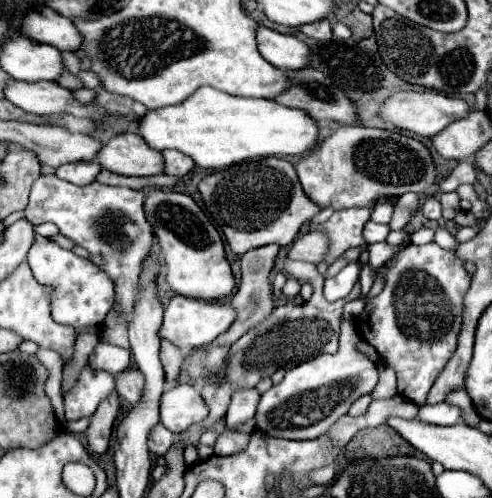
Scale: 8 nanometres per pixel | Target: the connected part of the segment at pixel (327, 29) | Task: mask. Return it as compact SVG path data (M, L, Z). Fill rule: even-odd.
M329 18L317 20L315 24L303 24L299 26L299 30L315 40L331 40L331 20Z

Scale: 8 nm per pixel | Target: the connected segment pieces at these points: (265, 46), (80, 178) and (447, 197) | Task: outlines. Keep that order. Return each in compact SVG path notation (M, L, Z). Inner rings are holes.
M259 26L255 32L259 54L273 64L275 68L301 70L309 64L309 48L289 34L279 34L265 26Z
M71 162L71 164L63 164L57 168L57 176L71 182L71 184L91 184L95 180L95 176L101 172L99 162Z
M449 192L449 194L437 194L437 198L443 204L443 218L451 220L455 216L455 212L459 210L459 194L457 192Z

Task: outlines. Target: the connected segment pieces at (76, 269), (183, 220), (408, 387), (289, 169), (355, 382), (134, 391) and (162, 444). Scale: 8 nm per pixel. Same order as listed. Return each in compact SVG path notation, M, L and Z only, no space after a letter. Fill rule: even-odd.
M35 234L35 240L29 248L29 266L33 270L33 276L41 282L53 288L53 318L59 324L75 326L77 332L91 332L99 328L87 328L87 326L101 326L103 318L111 310L115 302L115 290L111 284L111 278L101 270L91 264L91 260L85 260L71 250L65 250L57 246L51 238Z
M151 190L145 202L145 214L153 226L153 232L159 238L161 252L165 254L167 282L171 290L181 296L199 298L207 302L223 300L235 290L237 282L231 264L225 258L223 240L191 196L179 192Z
M435 242L423 246L409 244L389 266L381 266L379 272L385 278L385 286L377 296L365 298L365 308L355 318L355 326L363 340L375 346L375 350L385 356L389 366L397 372L397 392L415 404L423 404L435 378L455 352L461 330L463 298L471 286L471 276L465 270L465 262L457 260L455 250L445 250Z
M283 158L243 162L241 166L209 174L199 182L199 192L213 220L221 226L231 250L239 256L265 244L291 244L301 226L321 212L321 206L303 192L293 164Z
M343 320L341 322L341 338L339 338L339 350L335 354L321 354L315 356L313 360L307 360L295 368L291 368L285 378L277 384L271 386L259 400L257 406L257 428L261 432L265 432L267 436L273 438L283 438L283 440L313 440L319 438L321 434L325 434L339 416L347 414L349 406L363 394L369 394L375 384L377 384L377 366L375 362L371 362L363 352L357 350L357 344L361 342L353 322Z
M129 368L121 374L117 374L115 382L117 382L119 396L125 398L131 406L135 406L141 400L143 388L145 388L145 376L137 368Z
M159 422L159 424L155 424L155 428L149 432L149 438L147 438L149 450L151 450L153 454L157 454L157 456L163 456L163 454L169 450L173 438L175 438L175 434L169 432L169 430Z

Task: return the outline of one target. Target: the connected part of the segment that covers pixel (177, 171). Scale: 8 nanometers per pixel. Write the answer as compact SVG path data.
M165 150L165 152L163 152L163 164L165 164L163 174L167 174L167 176L177 176L177 178L189 174L191 168L195 166L189 156L185 156L185 154L177 152L177 150Z

